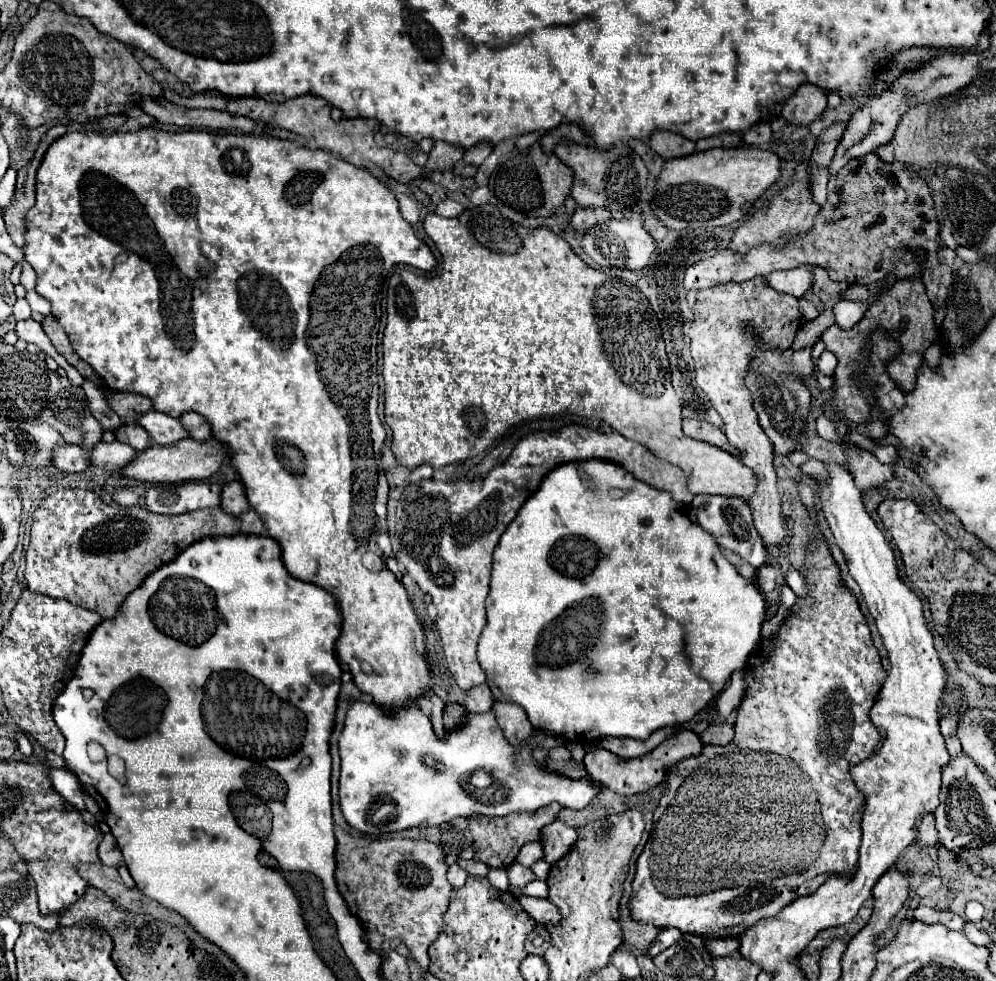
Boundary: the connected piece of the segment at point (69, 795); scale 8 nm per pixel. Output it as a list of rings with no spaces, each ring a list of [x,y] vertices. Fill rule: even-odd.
[[[51,768],[47,772],[51,786],[55,792],[59,792],[59,796],[63,796],[69,804],[73,804],[79,812],[85,812],[85,796],[81,792],[81,786],[77,782],[77,778],[67,770],[67,768]]]

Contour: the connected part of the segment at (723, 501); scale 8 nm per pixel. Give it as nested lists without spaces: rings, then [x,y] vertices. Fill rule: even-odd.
[[[695,496],[691,502],[697,522],[715,536],[717,544],[723,550],[731,550],[735,554],[739,554],[743,560],[747,560],[751,566],[761,568],[765,564],[765,552],[763,552],[763,542],[759,532],[755,532],[753,520],[751,520],[751,512],[745,500],[739,498],[723,498],[723,496]]]

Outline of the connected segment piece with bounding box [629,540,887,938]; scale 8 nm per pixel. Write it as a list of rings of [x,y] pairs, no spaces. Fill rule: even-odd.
[[[821,540],[809,546],[805,564],[809,568],[805,580],[809,596],[805,600],[797,600],[797,604],[791,610],[791,616],[783,622],[779,634],[773,640],[761,642],[753,652],[753,656],[749,658],[747,666],[743,668],[747,692],[737,710],[733,726],[735,738],[727,746],[703,746],[703,752],[699,756],[681,760],[675,768],[669,770],[667,790],[663,792],[663,798],[653,816],[653,832],[641,856],[637,858],[633,892],[629,900],[631,918],[637,924],[653,924],[657,928],[675,926],[683,934],[697,934],[703,938],[729,938],[729,936],[739,938],[747,928],[751,928],[761,918],[775,916],[781,908],[785,908],[793,900],[813,894],[831,874],[833,876],[841,874],[841,878],[849,878],[851,874],[855,874],[861,846],[861,808],[865,800],[863,794],[855,790],[855,782],[851,780],[849,770],[853,764],[871,756],[871,752],[879,742],[879,730],[871,724],[869,710],[875,704],[875,698],[887,674],[881,668],[881,658],[873,646],[865,616],[861,614],[853,594],[845,588],[839,568],[835,566],[827,546]]]

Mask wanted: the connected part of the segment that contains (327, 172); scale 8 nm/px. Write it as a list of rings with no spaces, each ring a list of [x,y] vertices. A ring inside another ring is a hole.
[[[141,128],[137,132],[123,132],[123,134],[99,134],[99,132],[69,132],[61,138],[57,138],[49,150],[45,152],[43,156],[43,162],[39,166],[39,172],[37,172],[37,202],[35,206],[27,212],[27,232],[25,232],[25,246],[23,246],[23,252],[25,252],[25,260],[33,266],[33,270],[37,272],[37,292],[47,298],[51,302],[51,308],[53,308],[53,316],[59,320],[59,324],[63,326],[63,330],[67,332],[75,352],[79,354],[81,360],[85,360],[105,382],[107,382],[107,388],[109,390],[119,390],[119,392],[131,392],[131,394],[141,394],[141,396],[147,396],[151,398],[155,410],[167,414],[167,416],[175,416],[179,418],[183,412],[199,412],[203,414],[209,424],[211,424],[211,430],[213,430],[213,436],[223,442],[225,446],[229,446],[229,454],[233,458],[233,466],[237,468],[243,484],[245,484],[245,494],[249,498],[249,504],[253,506],[253,510],[261,516],[265,528],[267,528],[267,534],[279,542],[281,550],[283,550],[283,564],[285,568],[289,570],[291,576],[303,580],[303,582],[311,582],[315,586],[321,586],[325,588],[327,592],[331,592],[341,608],[341,616],[343,616],[343,628],[341,628],[341,636],[337,640],[337,656],[339,656],[339,662],[341,666],[345,664],[347,670],[351,672],[353,676],[353,682],[355,686],[363,692],[363,694],[369,694],[373,698],[373,704],[377,704],[379,708],[383,708],[387,714],[393,712],[395,708],[409,708],[411,704],[417,706],[417,702],[425,696],[427,688],[431,686],[431,656],[427,652],[427,646],[425,646],[425,628],[421,624],[421,620],[417,618],[417,614],[413,612],[413,606],[409,602],[409,596],[407,596],[407,590],[405,586],[397,580],[397,576],[389,570],[389,568],[383,568],[381,572],[371,572],[367,570],[363,564],[361,564],[361,556],[365,552],[375,552],[379,554],[381,558],[389,558],[391,556],[391,542],[389,542],[389,534],[387,534],[387,492],[389,492],[389,484],[385,480],[385,472],[379,464],[379,454],[381,454],[381,446],[383,446],[383,440],[385,440],[385,430],[381,426],[381,420],[379,420],[379,414],[377,414],[377,406],[379,406],[379,384],[377,384],[377,332],[379,332],[379,326],[381,326],[381,317],[383,313],[387,316],[387,290],[389,290],[389,280],[391,276],[386,279],[386,290],[383,289],[381,292],[381,286],[383,286],[383,278],[387,276],[389,268],[395,266],[395,264],[407,264],[407,266],[415,266],[419,270],[431,272],[437,267],[435,256],[431,254],[431,250],[427,248],[425,242],[421,242],[411,224],[401,216],[399,212],[399,204],[395,200],[395,196],[375,178],[369,174],[369,170],[365,168],[357,168],[325,150],[309,150],[309,148],[297,148],[293,146],[293,142],[289,140],[279,140],[279,138],[269,138],[269,136],[253,136],[253,134],[245,134],[245,136],[233,136],[233,134],[209,134],[209,132],[181,132],[181,134],[173,134],[173,132],[163,132],[163,130],[155,130],[155,128]],[[319,286],[329,286],[329,294],[317,294],[317,288]],[[371,292],[377,294],[377,298],[371,298]],[[287,310],[293,314],[289,320],[285,320],[285,314]],[[363,664],[369,664],[371,666],[371,674],[365,674],[361,670]]]

